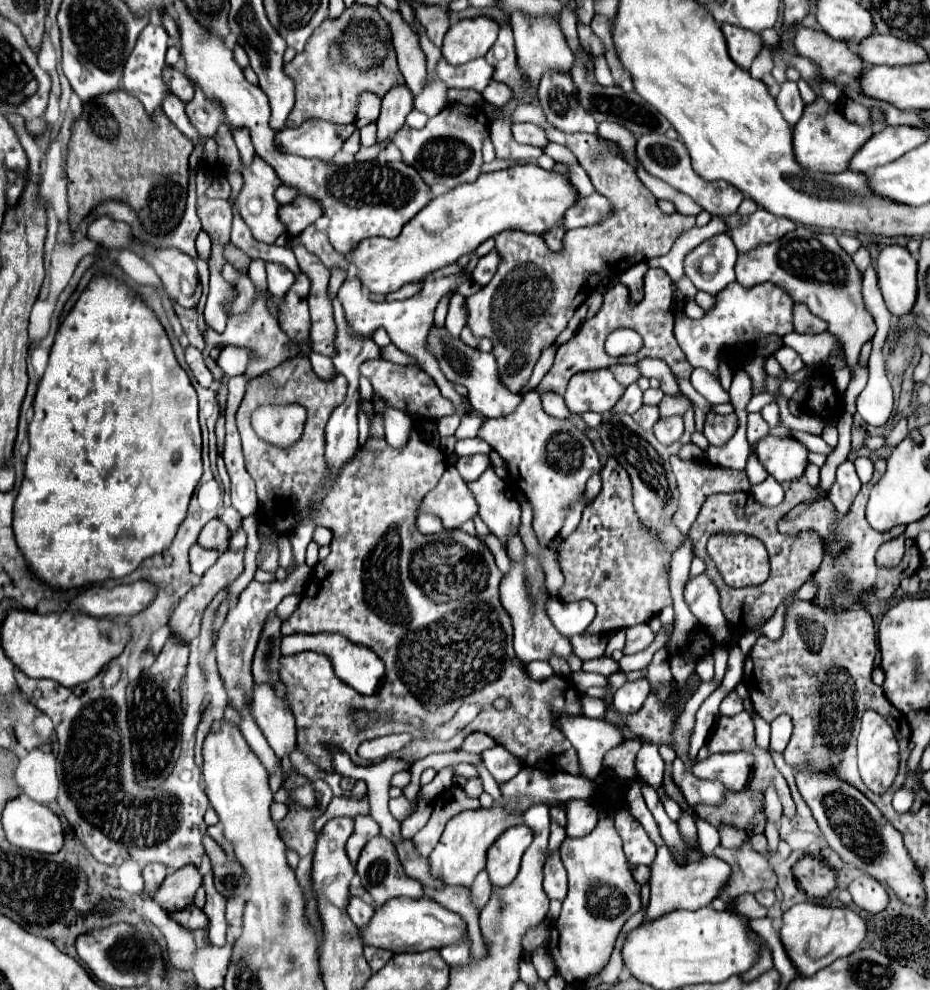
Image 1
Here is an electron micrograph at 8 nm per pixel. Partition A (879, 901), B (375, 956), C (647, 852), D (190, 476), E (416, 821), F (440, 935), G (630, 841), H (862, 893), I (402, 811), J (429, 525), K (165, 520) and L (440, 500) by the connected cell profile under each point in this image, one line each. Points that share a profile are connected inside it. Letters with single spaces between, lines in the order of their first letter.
A H
B
C G
D K
E
F
I
J
L

